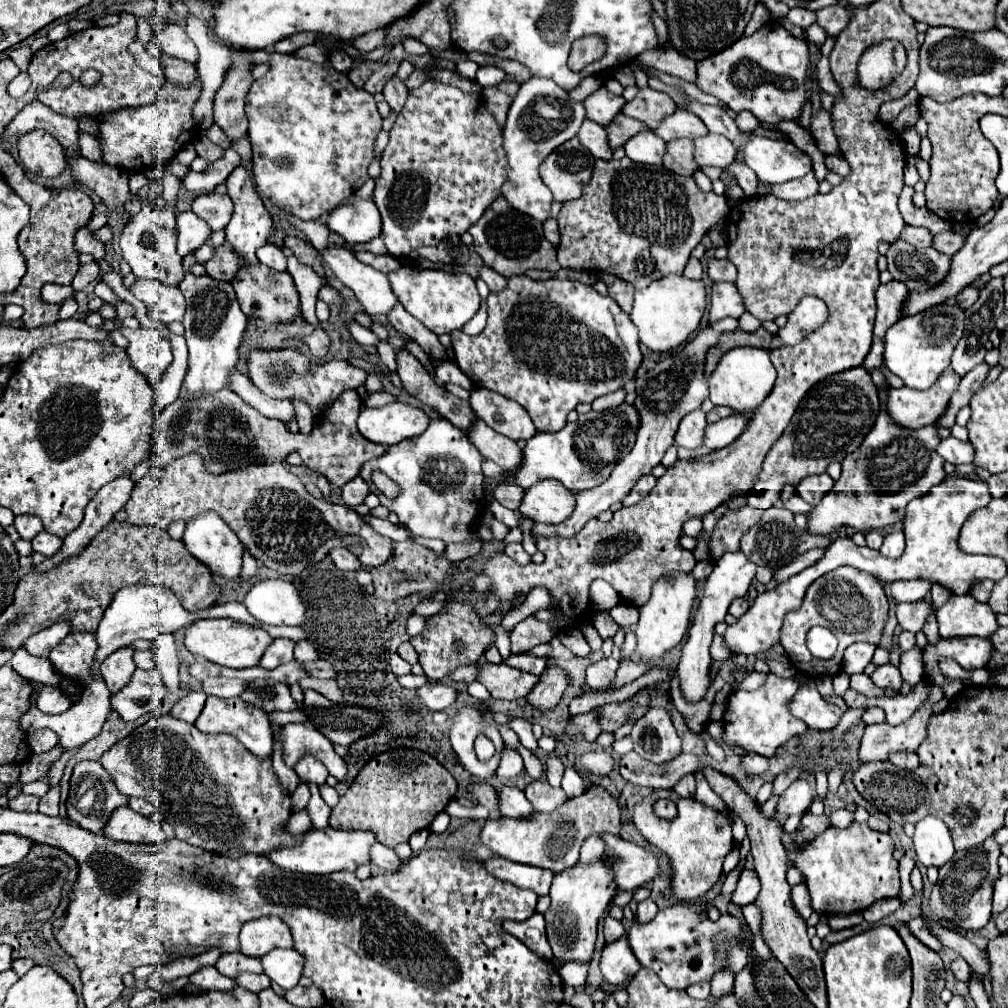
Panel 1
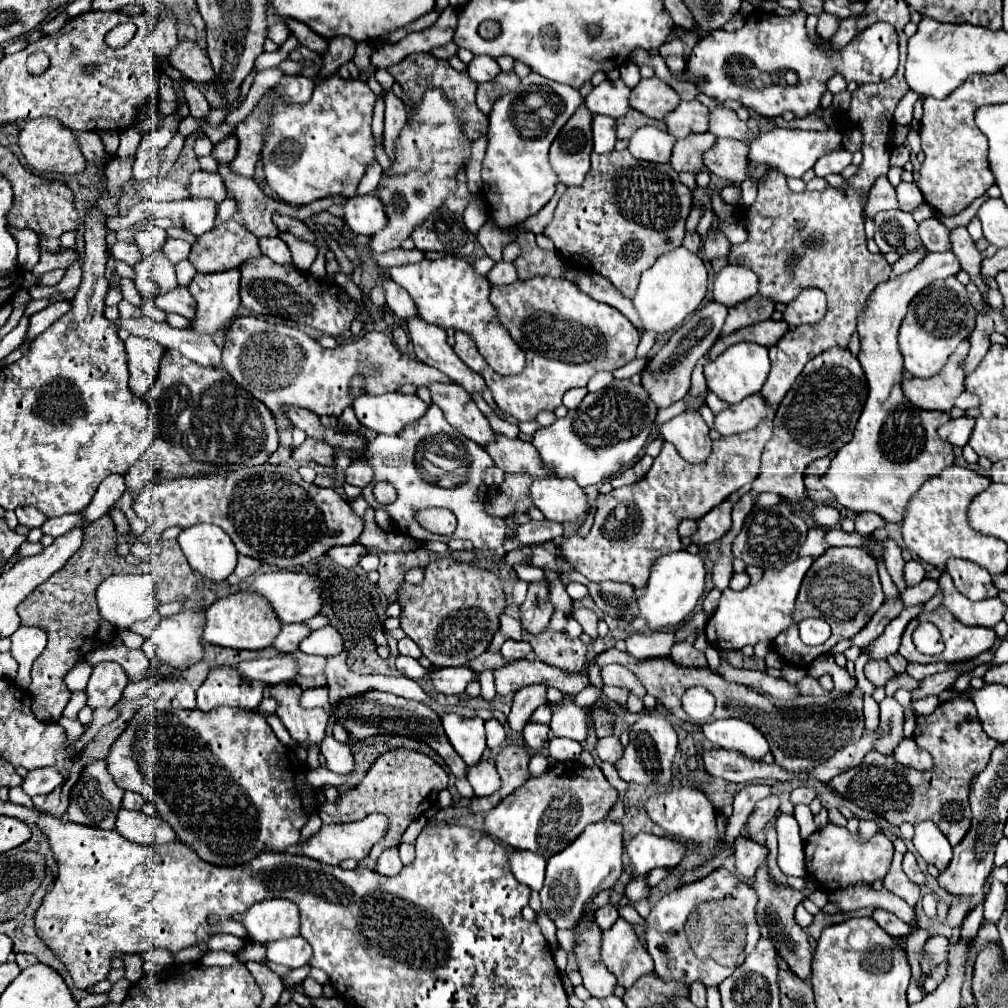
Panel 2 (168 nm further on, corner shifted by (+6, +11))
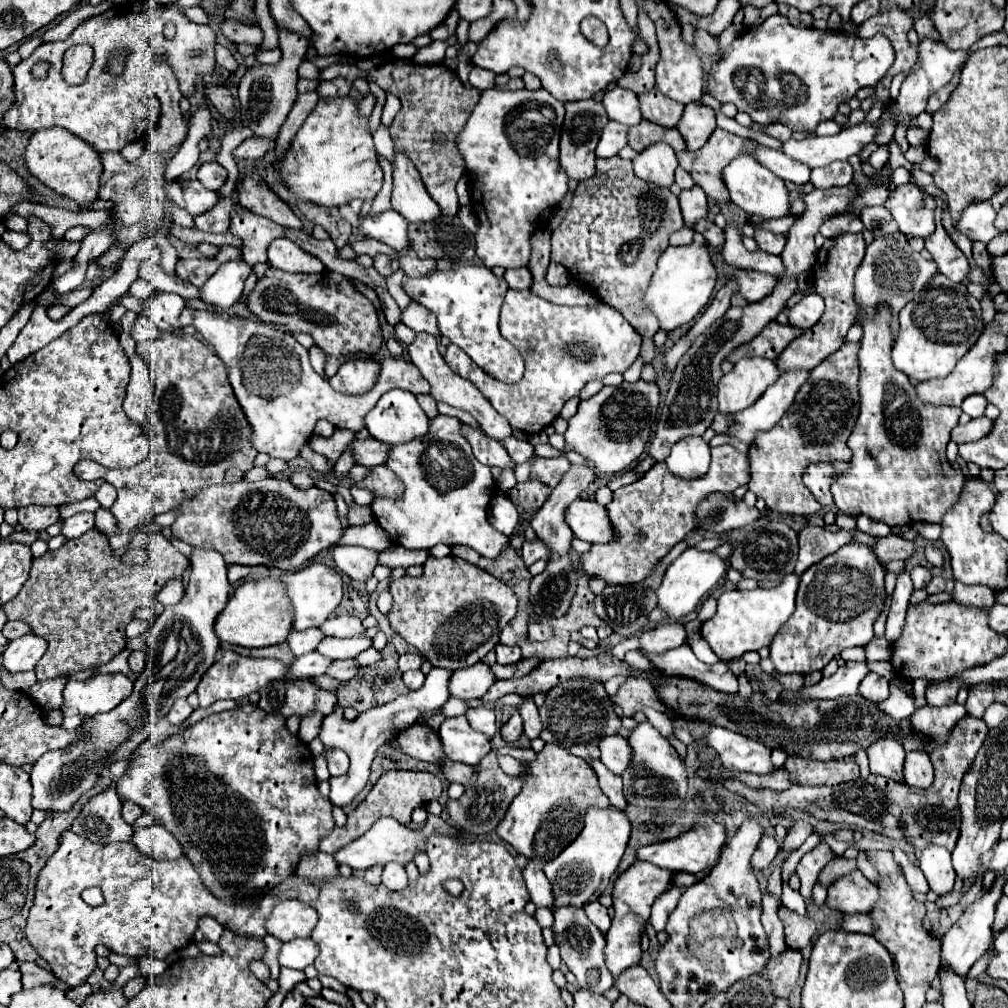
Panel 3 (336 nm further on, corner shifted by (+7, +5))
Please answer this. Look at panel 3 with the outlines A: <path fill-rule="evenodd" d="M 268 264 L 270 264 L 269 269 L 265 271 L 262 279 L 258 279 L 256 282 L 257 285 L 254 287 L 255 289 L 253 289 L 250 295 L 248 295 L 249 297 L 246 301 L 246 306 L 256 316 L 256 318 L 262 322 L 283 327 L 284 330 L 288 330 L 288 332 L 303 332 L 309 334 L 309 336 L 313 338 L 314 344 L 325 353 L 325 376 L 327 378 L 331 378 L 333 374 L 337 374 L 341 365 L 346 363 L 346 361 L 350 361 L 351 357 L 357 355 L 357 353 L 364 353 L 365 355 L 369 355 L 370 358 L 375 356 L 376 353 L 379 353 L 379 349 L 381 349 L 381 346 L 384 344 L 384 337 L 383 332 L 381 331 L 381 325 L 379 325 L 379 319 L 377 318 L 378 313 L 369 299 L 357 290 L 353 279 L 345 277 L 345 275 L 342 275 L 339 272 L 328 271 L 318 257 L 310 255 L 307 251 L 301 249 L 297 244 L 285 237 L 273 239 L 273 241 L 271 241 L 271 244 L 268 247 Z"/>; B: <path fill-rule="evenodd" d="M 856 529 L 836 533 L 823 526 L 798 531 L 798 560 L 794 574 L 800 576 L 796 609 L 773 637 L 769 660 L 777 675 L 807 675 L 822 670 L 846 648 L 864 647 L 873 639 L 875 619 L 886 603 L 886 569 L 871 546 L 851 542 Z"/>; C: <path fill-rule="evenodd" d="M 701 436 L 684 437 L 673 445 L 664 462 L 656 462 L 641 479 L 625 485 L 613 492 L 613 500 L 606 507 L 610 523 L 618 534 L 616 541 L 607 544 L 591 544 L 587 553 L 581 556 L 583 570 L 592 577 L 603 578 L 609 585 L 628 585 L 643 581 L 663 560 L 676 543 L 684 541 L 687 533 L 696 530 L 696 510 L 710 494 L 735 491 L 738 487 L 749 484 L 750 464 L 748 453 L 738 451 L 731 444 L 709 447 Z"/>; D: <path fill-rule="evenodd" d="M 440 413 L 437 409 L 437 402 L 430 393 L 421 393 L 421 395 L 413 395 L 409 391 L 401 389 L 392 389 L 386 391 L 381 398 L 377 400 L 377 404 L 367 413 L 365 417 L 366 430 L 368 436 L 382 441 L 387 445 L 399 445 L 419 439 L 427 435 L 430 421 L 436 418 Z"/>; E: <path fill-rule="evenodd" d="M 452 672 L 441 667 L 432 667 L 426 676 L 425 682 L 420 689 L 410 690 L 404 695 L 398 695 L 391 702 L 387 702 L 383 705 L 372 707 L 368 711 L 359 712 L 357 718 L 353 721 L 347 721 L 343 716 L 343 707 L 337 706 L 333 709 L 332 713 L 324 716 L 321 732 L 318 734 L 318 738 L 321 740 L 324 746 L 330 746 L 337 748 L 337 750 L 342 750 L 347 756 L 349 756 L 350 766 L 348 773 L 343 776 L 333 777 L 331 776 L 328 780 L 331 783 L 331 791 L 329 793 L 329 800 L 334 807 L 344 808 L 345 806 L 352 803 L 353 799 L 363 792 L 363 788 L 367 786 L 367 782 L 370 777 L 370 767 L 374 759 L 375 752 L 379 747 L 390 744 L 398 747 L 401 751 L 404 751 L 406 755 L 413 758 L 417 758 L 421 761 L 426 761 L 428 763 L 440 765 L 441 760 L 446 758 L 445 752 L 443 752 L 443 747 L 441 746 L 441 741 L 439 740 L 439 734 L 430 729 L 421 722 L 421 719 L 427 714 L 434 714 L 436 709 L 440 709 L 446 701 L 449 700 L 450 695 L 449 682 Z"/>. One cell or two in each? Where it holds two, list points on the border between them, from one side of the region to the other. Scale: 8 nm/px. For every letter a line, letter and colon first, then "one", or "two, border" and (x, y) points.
A: two, border (270, 266), (272, 265), (289, 272), (303, 273), (320, 272), (325, 267)
B: two, border (850, 542), (843, 544), (830, 554), (811, 564), (799, 575)
C: two, border (711, 448), (708, 470), (699, 478), (681, 478), (673, 474), (664, 465), (664, 462)
D: two, border (416, 395), (414, 397), (416, 402), (430, 420)
E: two, border (420, 720), (417, 719), (399, 732), (390, 743)

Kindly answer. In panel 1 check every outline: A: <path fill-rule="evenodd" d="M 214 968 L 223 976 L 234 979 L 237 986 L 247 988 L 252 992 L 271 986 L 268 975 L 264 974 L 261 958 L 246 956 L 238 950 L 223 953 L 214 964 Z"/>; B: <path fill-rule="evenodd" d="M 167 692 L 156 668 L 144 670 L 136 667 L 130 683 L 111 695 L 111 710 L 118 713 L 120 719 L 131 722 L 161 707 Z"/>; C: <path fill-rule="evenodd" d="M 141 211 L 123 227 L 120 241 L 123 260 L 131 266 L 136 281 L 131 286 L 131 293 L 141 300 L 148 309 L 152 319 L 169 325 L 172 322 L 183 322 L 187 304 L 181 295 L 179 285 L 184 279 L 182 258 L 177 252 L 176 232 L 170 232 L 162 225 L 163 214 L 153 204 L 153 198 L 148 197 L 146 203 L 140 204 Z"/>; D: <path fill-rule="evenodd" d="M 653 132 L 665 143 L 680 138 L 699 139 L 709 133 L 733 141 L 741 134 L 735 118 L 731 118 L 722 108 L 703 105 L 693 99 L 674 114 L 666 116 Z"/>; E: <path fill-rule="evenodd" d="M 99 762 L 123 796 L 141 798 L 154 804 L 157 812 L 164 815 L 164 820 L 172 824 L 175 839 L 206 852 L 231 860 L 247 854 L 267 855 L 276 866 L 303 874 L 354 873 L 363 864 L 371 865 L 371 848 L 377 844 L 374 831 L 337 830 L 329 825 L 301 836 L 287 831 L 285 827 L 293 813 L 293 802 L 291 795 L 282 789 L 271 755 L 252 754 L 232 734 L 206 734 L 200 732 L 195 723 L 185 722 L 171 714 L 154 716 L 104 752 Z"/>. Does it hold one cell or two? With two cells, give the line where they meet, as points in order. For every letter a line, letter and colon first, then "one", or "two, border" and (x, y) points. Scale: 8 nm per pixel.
A: two, border (263, 973), (242, 971), (232, 978)
B: one
C: two, border (137, 279), (154, 279), (168, 286), (178, 287)
D: two, border (684, 107), (693, 112), (709, 132)
E: two, border (301, 836), (299, 844), (276, 848), (267, 855)

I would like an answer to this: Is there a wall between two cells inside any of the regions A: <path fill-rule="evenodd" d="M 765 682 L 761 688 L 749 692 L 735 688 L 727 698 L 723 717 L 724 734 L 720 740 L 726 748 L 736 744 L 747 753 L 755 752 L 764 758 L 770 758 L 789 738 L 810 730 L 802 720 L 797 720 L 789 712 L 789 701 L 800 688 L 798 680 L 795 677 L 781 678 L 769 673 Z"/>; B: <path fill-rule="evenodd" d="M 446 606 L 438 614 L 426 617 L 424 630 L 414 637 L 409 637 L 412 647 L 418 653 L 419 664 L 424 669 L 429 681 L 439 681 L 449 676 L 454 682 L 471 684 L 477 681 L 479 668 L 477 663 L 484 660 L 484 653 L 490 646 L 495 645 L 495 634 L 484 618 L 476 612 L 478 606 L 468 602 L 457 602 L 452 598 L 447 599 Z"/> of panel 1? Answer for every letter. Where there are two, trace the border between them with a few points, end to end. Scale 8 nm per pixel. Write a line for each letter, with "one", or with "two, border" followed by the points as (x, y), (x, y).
A: one
B: two, border (476, 665), (460, 665), (448, 675)

